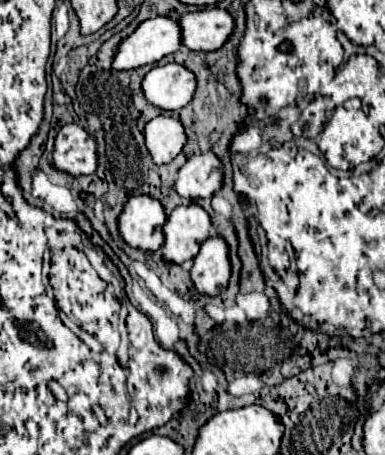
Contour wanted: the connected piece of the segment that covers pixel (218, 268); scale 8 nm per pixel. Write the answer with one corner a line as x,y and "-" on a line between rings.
209,237
207,241
203,241
197,257
193,259
189,275
197,293
209,297
223,293
231,277
227,243
221,237

